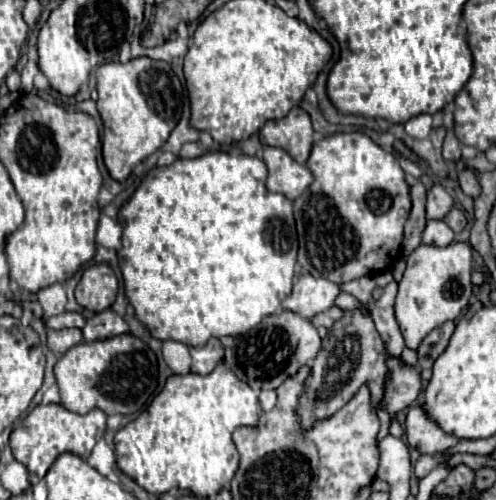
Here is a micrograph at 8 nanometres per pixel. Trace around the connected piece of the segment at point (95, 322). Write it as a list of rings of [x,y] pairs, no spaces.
[[[110,308],[104,310],[104,312],[98,312],[96,316],[92,316],[86,322],[86,328],[82,330],[86,342],[94,342],[94,340],[102,340],[102,338],[112,338],[112,336],[128,334],[128,332],[130,332],[130,328],[124,322],[124,318],[118,316]]]

